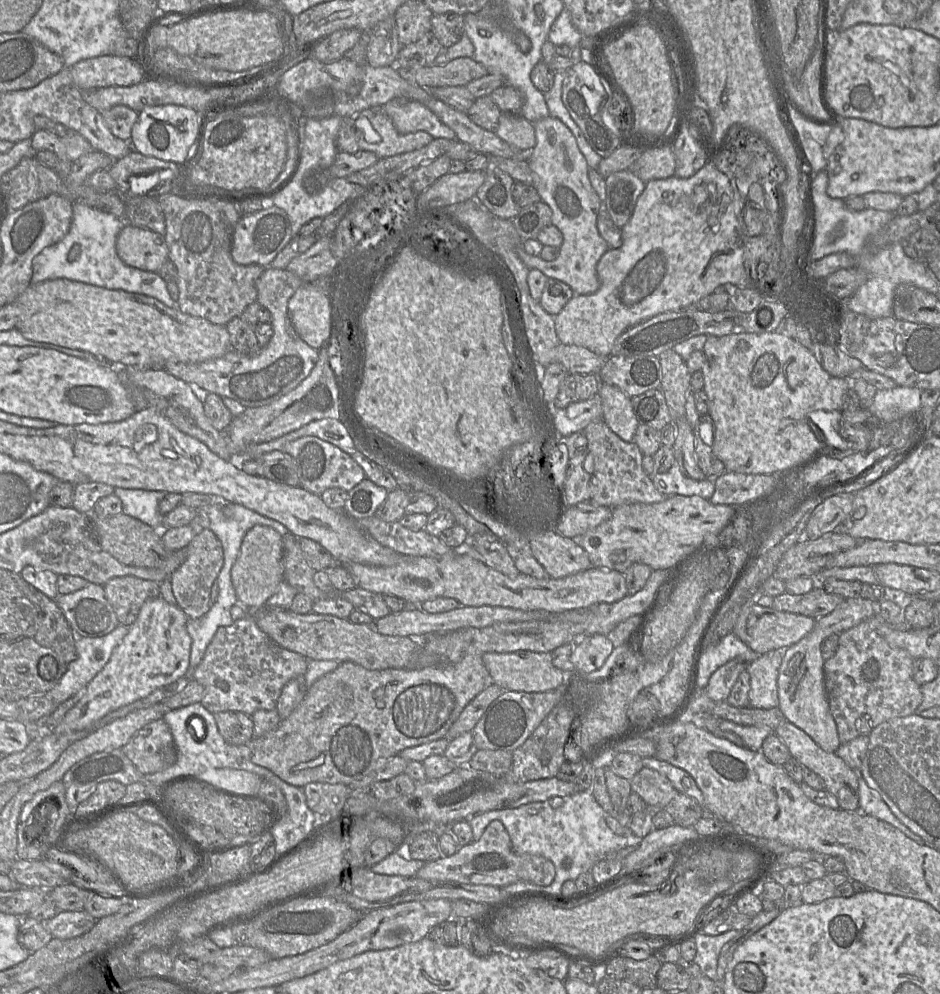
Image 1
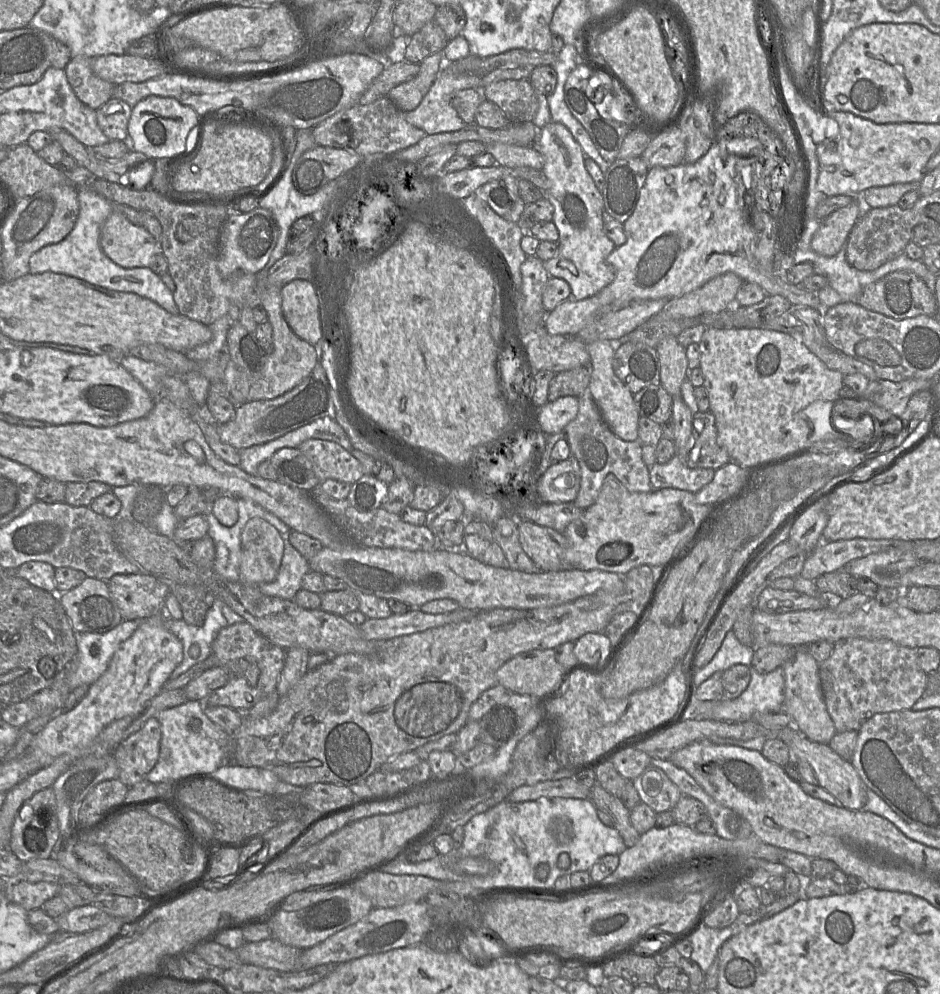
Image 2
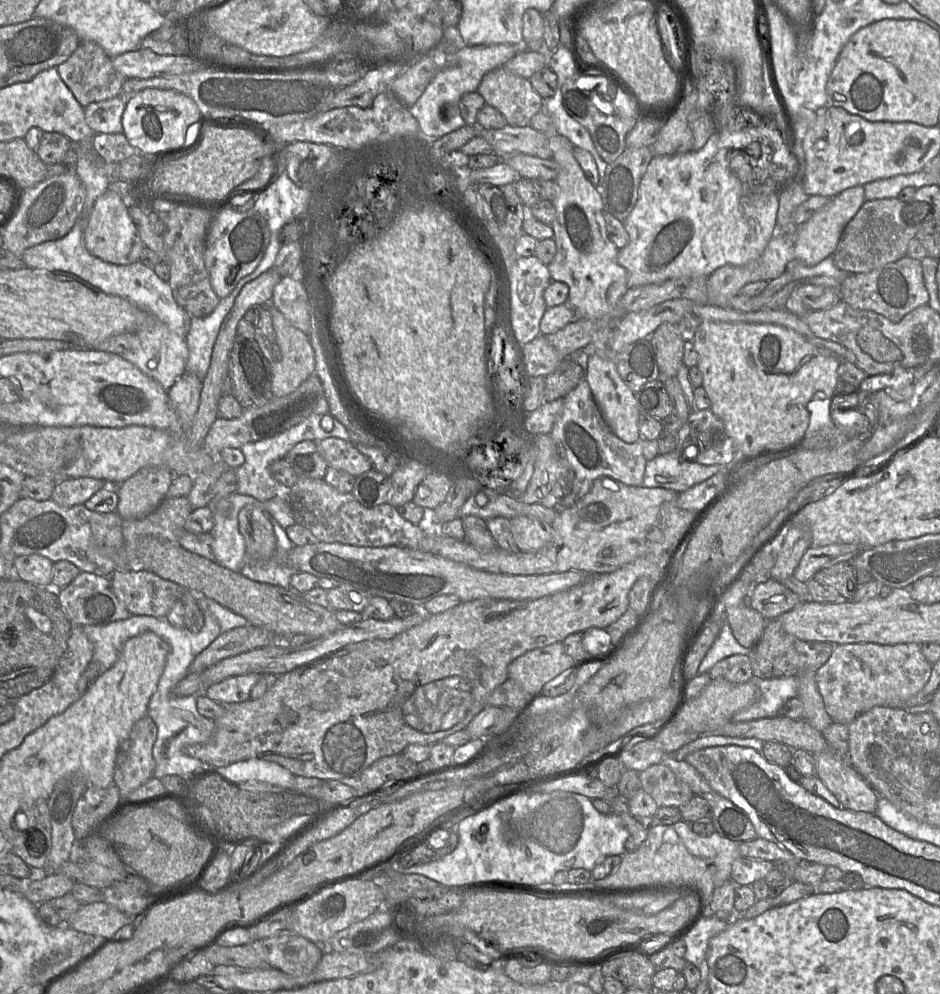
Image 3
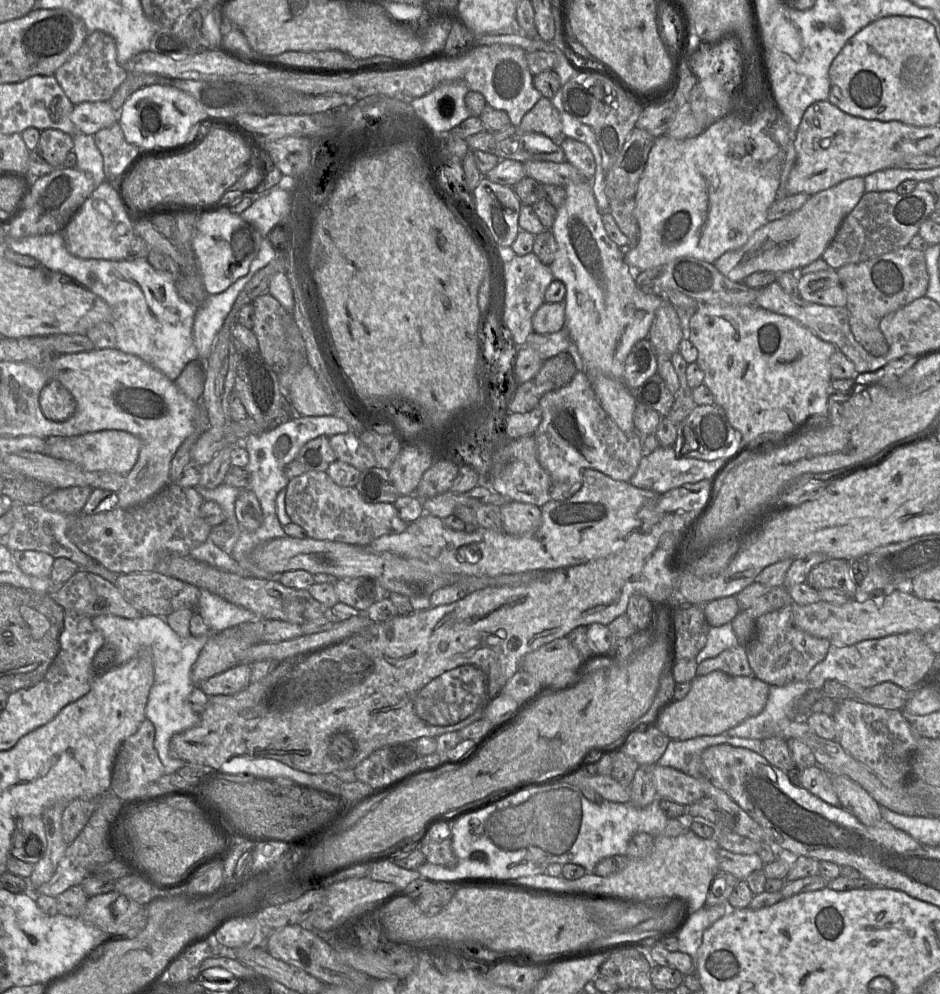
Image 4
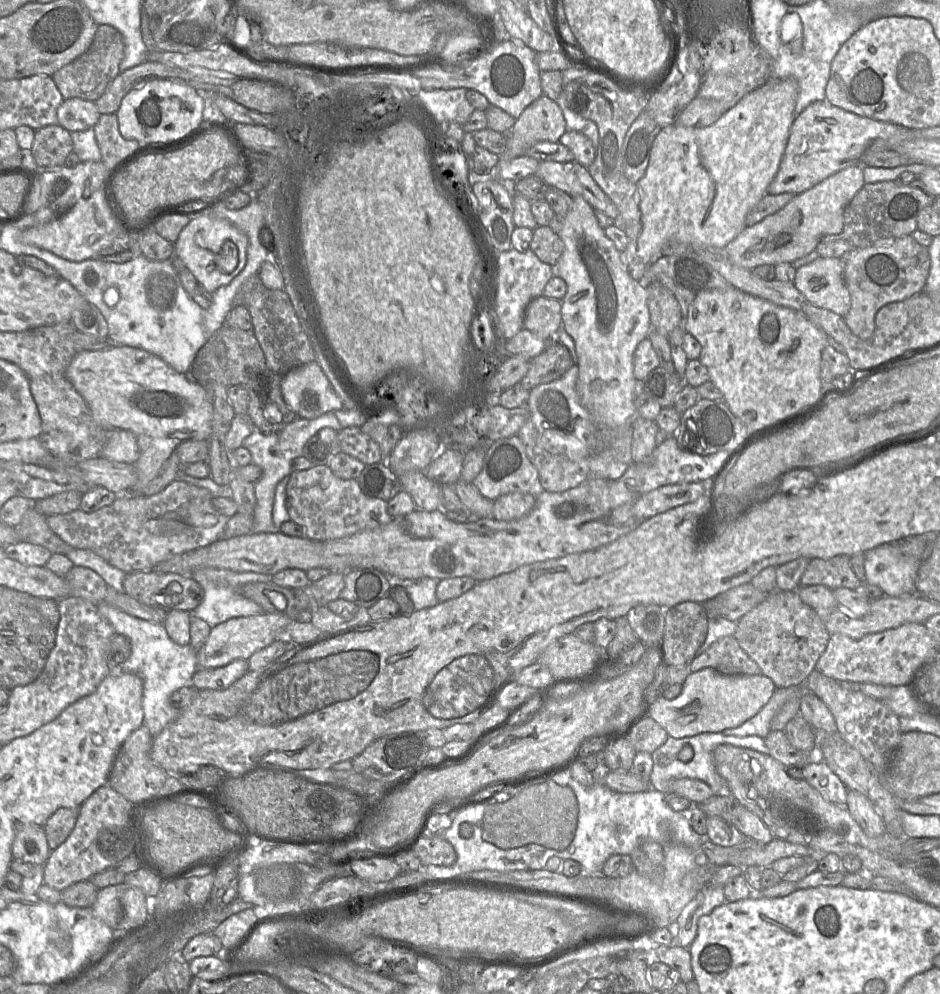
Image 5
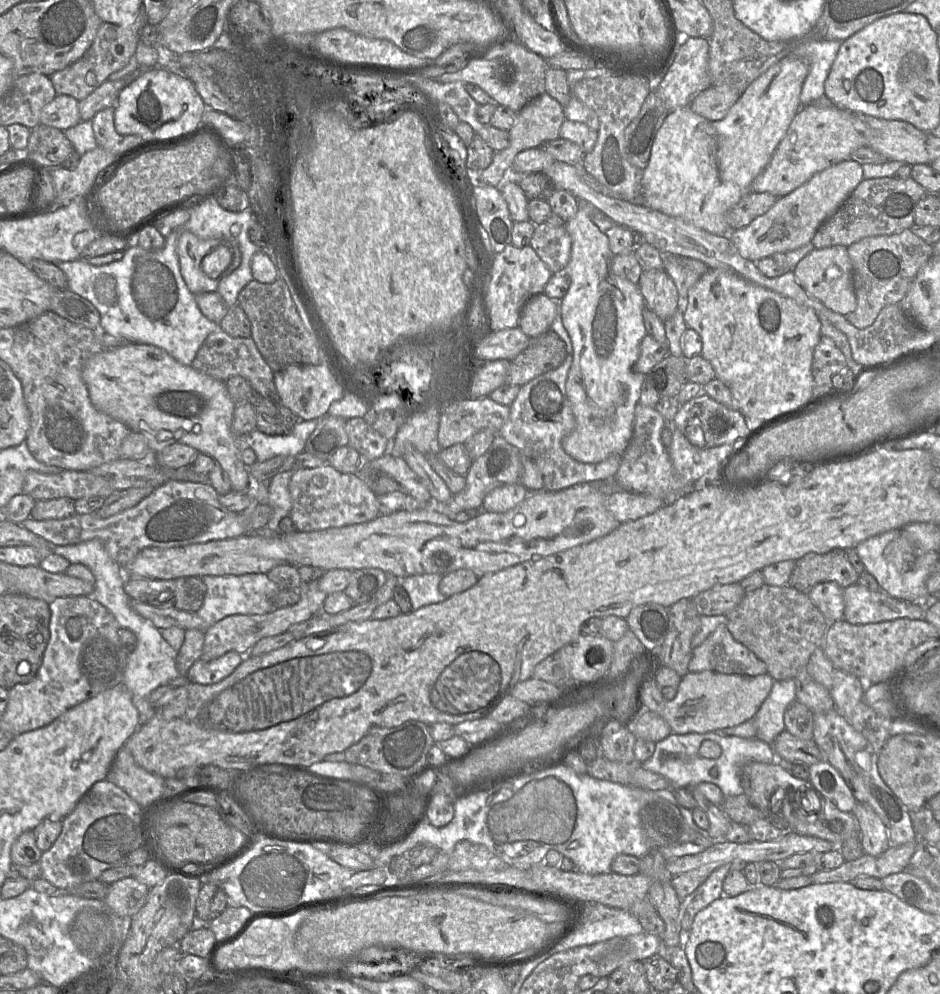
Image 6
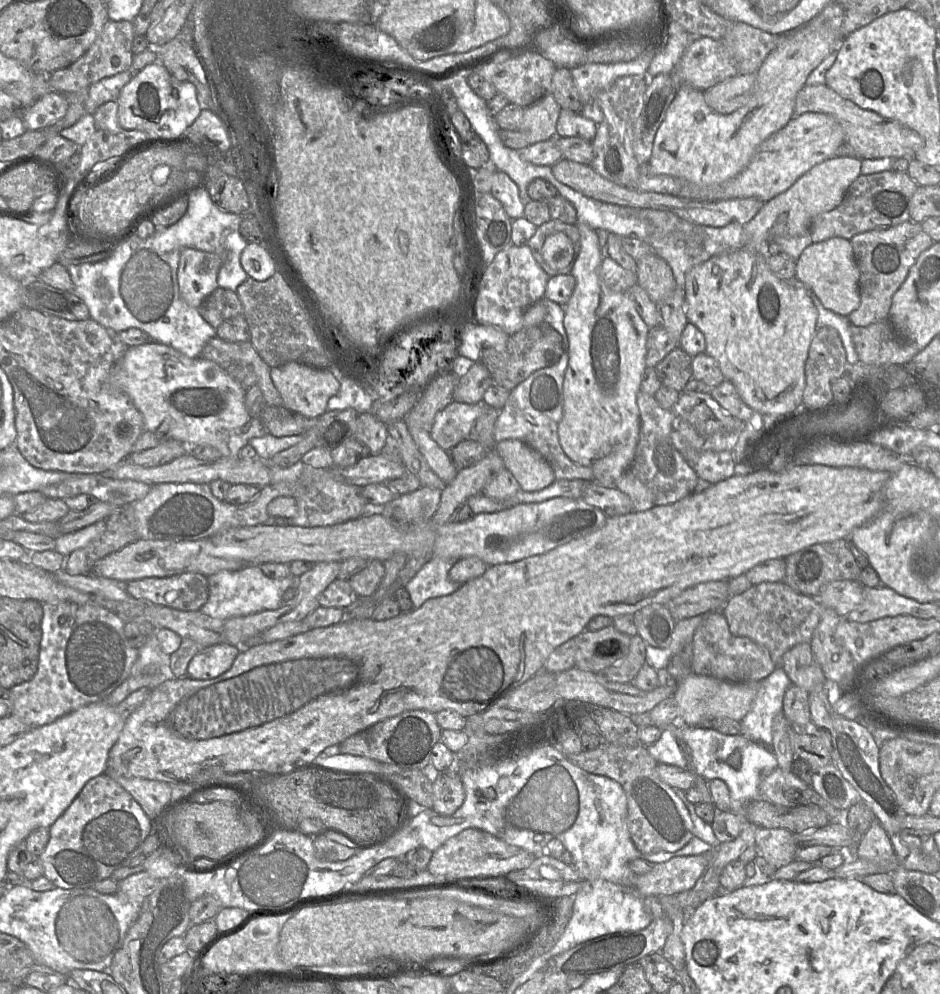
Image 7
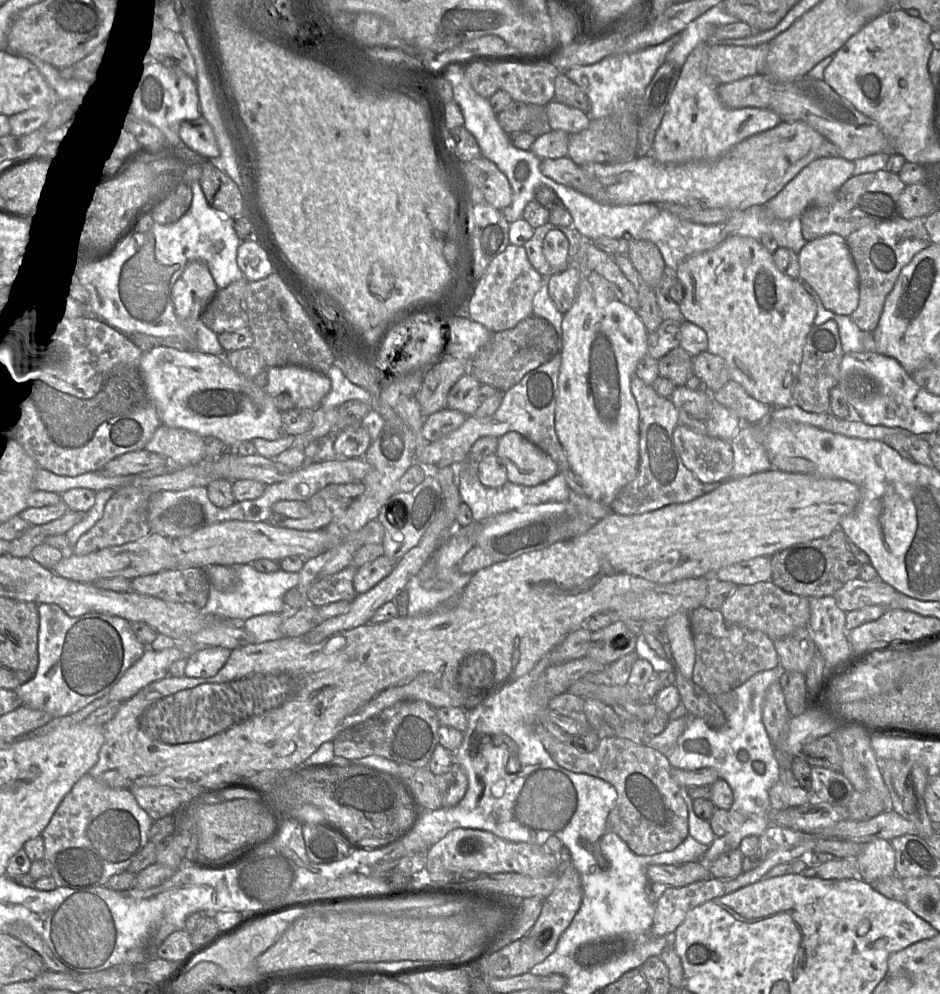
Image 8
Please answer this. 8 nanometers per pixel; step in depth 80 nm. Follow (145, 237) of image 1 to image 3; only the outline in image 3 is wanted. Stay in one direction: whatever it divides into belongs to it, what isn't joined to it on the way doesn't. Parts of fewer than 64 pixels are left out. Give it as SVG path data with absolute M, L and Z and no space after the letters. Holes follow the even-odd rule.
M109 189L92 207L84 229L84 243L92 255L116 265L128 265L139 261L146 247L128 213L127 205L116 192Z

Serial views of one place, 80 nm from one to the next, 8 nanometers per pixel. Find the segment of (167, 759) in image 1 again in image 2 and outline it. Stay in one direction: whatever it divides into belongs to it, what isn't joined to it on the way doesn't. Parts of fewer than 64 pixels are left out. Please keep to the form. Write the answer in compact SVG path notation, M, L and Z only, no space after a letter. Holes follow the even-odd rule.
M155 717L123 740L113 750L119 769L117 779L129 788L144 780L158 761L160 741L161 726Z

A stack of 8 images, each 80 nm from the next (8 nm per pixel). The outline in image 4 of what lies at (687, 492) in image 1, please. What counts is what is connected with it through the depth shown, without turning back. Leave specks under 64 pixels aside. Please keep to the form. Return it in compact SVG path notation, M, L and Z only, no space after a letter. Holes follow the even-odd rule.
M658 447L650 454L644 454L637 471L629 483L634 487L650 490L662 495L670 490L679 488L686 484L709 480L722 466L723 459L714 461L702 461L694 458L682 458L676 455L673 447Z

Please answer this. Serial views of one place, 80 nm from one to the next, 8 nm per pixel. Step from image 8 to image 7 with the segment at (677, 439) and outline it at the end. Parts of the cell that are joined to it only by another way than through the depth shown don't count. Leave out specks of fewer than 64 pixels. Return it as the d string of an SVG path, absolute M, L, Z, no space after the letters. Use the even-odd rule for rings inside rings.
M706 451L700 454L693 470L700 479L712 485L726 480L735 474L740 474L739 464L735 464L731 451Z

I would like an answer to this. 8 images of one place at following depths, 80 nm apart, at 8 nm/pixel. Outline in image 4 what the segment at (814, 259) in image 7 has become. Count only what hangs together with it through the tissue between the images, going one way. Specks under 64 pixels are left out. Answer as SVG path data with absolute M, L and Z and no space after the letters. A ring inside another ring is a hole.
M834 269L800 275L798 290L799 297L810 303L829 307L845 307L847 304L846 293Z

